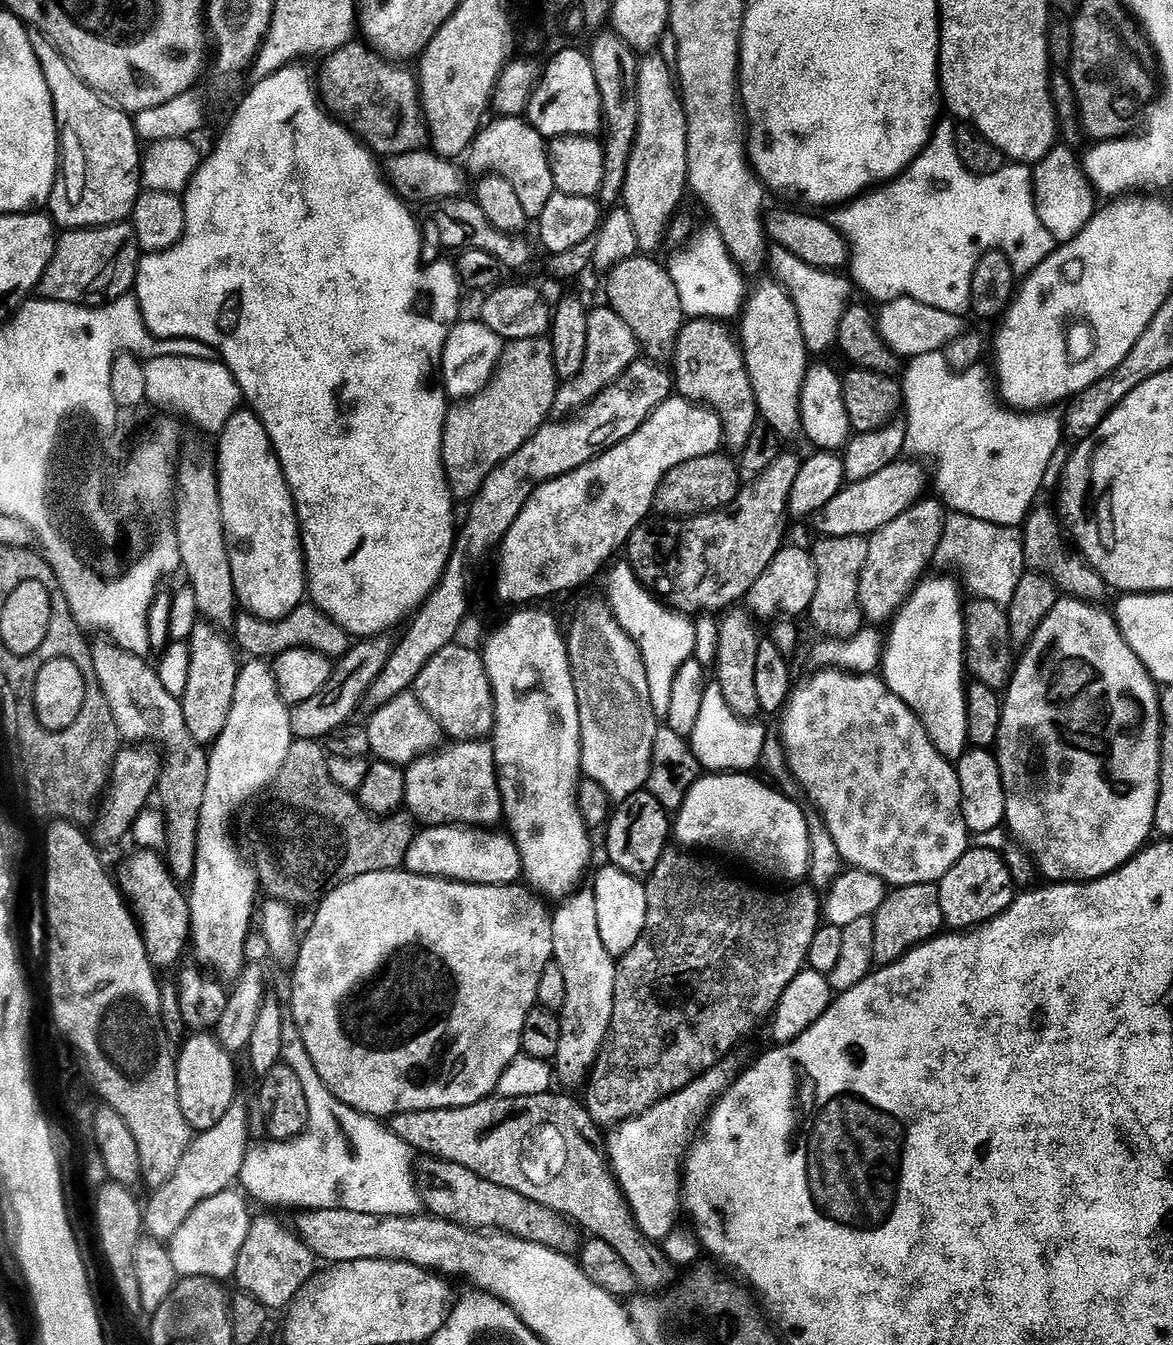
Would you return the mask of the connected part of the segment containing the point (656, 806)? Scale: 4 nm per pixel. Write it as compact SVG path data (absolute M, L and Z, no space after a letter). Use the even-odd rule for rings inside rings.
M649 790L635 792L615 807L604 834L606 834L606 852L609 858L607 861L636 879L646 880L651 877L669 847L672 818L670 812Z

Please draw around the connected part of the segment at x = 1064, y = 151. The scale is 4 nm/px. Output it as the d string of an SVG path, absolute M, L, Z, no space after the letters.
M1053 147L1047 158L1035 165L1032 174L1032 198L1036 203L1036 213L1050 230L1050 234L1058 242L1073 240L1098 211L1098 204L1092 201L1094 192L1086 183L1086 177L1081 165L1078 163L1078 156L1075 156L1068 148Z

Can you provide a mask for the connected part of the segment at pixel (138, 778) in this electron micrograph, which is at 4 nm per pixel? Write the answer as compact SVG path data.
M124 746L116 756L112 767L112 779L106 789L106 799L95 821L94 840L97 845L116 844L132 831L140 812L149 807L148 799L153 799L160 782L162 756L152 746Z

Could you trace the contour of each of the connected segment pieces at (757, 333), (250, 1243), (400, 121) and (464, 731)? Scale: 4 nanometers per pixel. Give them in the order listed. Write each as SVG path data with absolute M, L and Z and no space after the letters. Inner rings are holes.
M760 284L753 292L751 289L747 293L738 316L739 322L738 343L744 350L750 386L754 386L759 419L781 438L799 437L802 432L800 394L810 367L810 353L803 340L795 300L789 296L788 289L780 284Z
M257 1215L248 1231L246 1242L238 1254L234 1280L235 1283L240 1283L239 1287L243 1291L249 1292L254 1298L258 1298L258 1302L262 1302L265 1308L275 1310L275 1308L285 1307L284 1309L287 1309L304 1289L304 1285L317 1275L318 1267L316 1268L316 1264L318 1265L318 1257L309 1248L304 1238L299 1235L296 1237L282 1221L275 1220L272 1216Z
M364 42L342 46L325 60L328 61L320 68L320 80L318 76L318 95L325 109L351 128L377 157L418 152L429 143L428 121L424 119L424 109L420 102L420 86L417 77L413 73L411 76L400 65L403 63L373 50Z
M463 643L451 644L446 650L434 654L422 674L418 674L414 685L414 694L422 702L422 706L438 722L441 733L453 741L484 740L491 737L493 728L496 727L496 703L490 686L490 678L486 674L483 655L472 648L463 648Z

